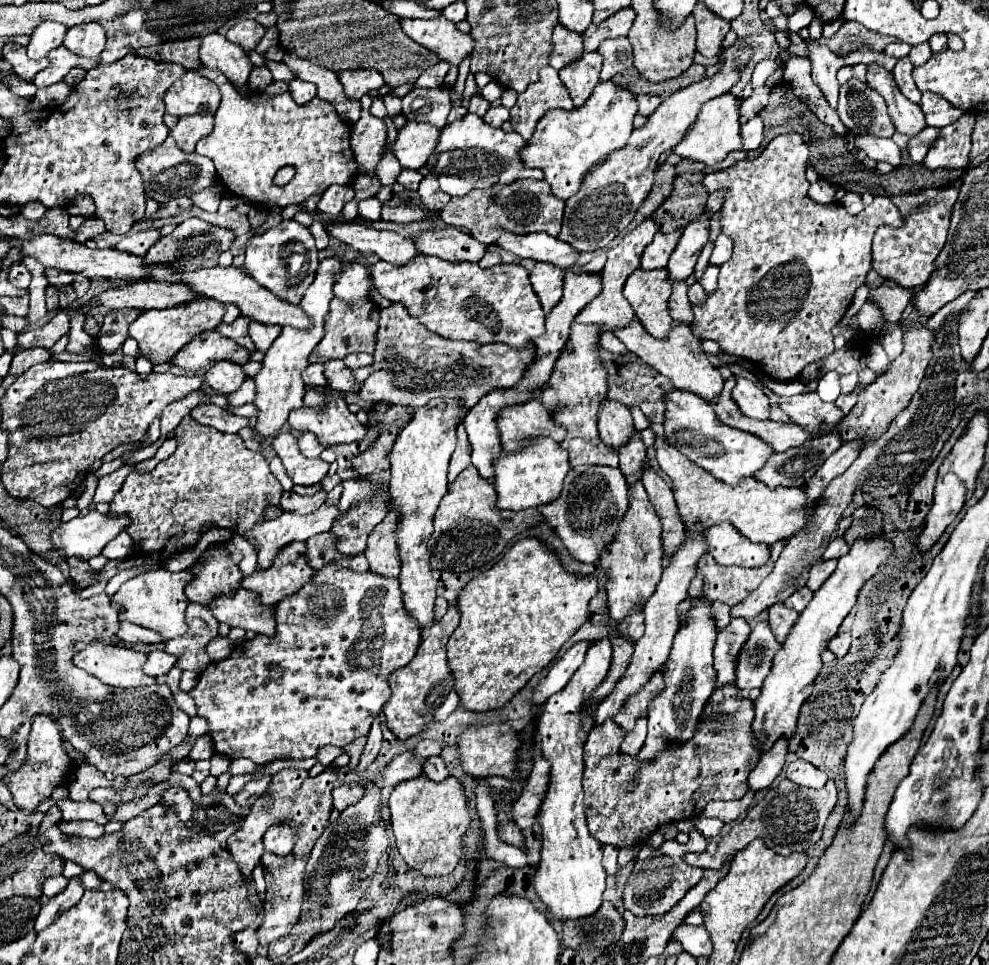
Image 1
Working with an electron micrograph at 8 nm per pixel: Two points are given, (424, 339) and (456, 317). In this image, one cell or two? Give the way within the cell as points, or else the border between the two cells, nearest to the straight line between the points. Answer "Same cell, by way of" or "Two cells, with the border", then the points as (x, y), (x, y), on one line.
Two cells, with the border (392, 303), (404, 305), (411, 317), (417, 318), (430, 332), (438, 334), (443, 339), (470, 341), (475, 343), (475, 345), (504, 344)

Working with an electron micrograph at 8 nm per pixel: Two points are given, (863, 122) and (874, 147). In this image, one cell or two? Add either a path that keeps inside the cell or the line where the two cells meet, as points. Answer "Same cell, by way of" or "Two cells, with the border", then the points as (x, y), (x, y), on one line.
Two cells, with the border (848, 130), (850, 130), (852, 134), (857, 135), (867, 135), (876, 138), (891, 138)

